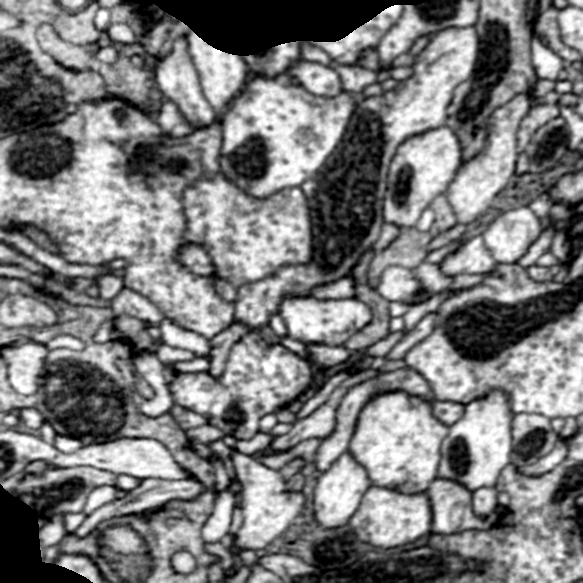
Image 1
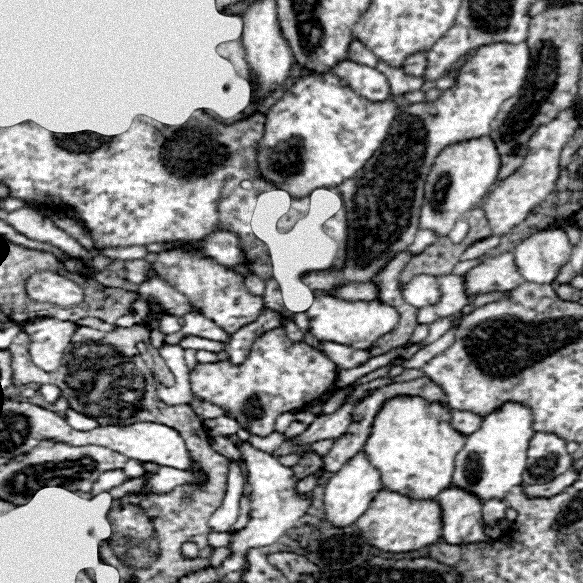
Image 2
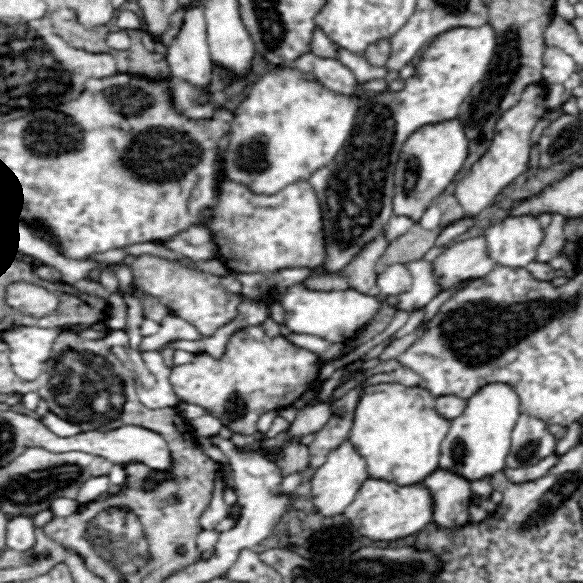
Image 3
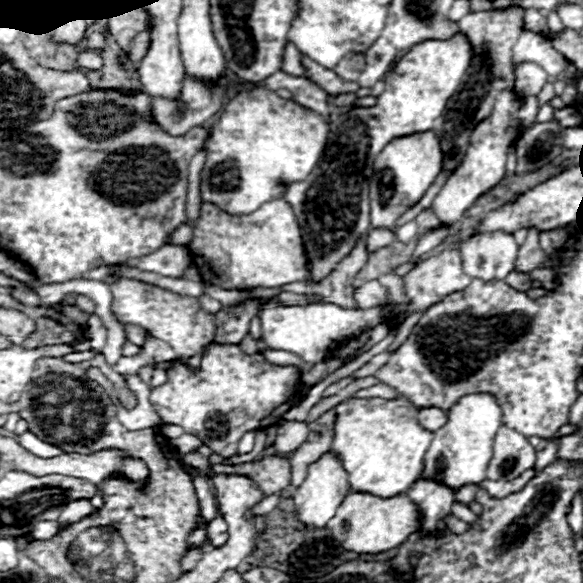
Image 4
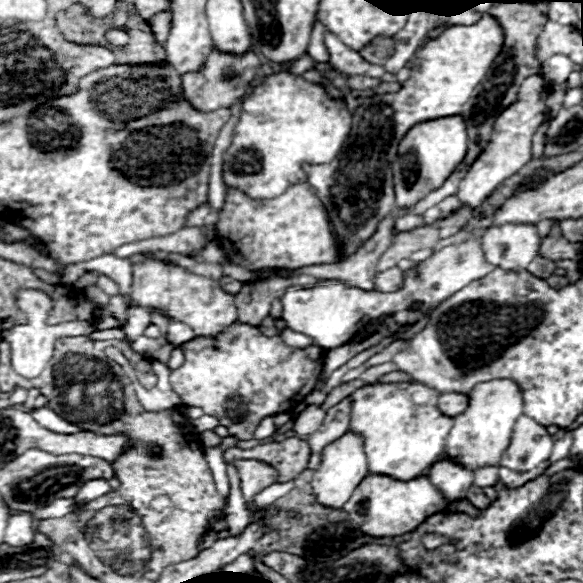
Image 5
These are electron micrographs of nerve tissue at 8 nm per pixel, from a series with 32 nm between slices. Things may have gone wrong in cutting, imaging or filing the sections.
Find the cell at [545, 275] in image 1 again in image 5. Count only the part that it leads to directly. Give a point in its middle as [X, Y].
[542, 268]

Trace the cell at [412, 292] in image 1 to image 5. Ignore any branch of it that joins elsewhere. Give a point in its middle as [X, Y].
[392, 281]

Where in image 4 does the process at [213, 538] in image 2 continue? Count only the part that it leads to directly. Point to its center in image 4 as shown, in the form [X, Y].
[193, 556]

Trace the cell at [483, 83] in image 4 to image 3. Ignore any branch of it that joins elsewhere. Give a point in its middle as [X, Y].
[520, 21]

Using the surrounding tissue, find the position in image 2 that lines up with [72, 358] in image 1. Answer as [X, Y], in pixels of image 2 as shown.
[95, 338]

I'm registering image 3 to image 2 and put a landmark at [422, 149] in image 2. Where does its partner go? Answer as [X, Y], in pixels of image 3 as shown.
[390, 138]

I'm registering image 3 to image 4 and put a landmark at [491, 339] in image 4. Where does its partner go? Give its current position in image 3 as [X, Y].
[512, 327]

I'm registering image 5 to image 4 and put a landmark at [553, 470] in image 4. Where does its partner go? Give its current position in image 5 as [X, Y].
[571, 459]

